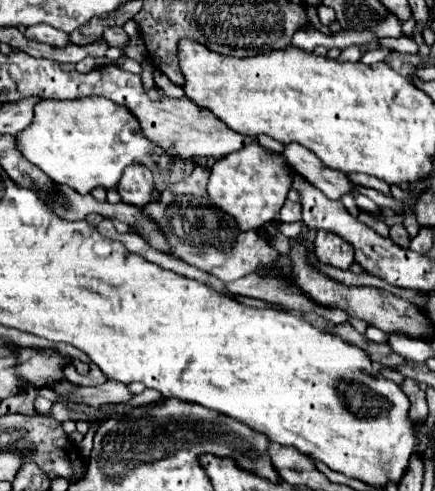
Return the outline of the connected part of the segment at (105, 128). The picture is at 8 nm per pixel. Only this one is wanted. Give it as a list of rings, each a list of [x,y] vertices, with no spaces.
[[[83,97],[75,101],[41,99],[35,105],[33,123],[17,135],[19,151],[37,165],[53,183],[67,185],[73,191],[87,195],[95,187],[117,187],[123,169],[129,165],[143,165],[149,171],[169,171],[175,157],[153,145],[143,133],[141,125],[129,109],[113,105],[105,97]]]

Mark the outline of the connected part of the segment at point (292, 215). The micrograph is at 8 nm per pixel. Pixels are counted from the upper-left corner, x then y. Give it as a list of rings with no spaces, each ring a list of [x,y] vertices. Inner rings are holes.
[[[287,201],[283,207],[281,207],[281,221],[287,221],[287,223],[293,223],[293,221],[301,221],[301,205],[295,203],[295,201]]]

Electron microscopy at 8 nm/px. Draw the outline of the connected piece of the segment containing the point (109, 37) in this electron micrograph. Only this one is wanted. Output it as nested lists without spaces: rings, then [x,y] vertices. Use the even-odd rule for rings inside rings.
[[[111,27],[103,33],[103,39],[111,45],[111,47],[119,47],[121,51],[125,51],[125,47],[129,45],[129,35],[123,31],[123,27]]]

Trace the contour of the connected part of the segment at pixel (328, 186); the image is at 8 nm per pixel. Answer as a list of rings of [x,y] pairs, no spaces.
[[[285,145],[283,155],[301,177],[323,191],[329,199],[337,201],[341,195],[351,193],[353,183],[347,179],[347,175],[325,167],[317,157],[313,157],[313,153],[309,153],[309,149],[301,149],[301,145]]]

